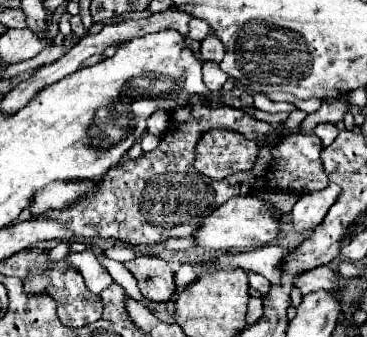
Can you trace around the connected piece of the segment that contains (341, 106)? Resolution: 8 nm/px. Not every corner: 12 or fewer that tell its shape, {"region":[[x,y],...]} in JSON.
{"region":[[325,100],[305,118],[301,132],[321,122],[339,122],[349,110],[347,100]]}

